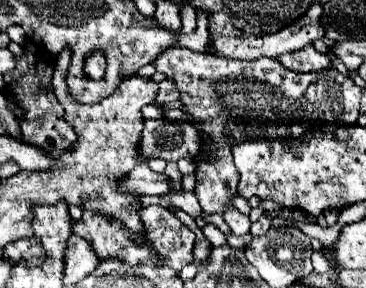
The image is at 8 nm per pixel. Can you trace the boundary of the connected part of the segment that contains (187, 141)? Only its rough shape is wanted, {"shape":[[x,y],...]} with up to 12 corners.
{"shape":[[146,119],[140,161],[194,157],[190,123]]}

